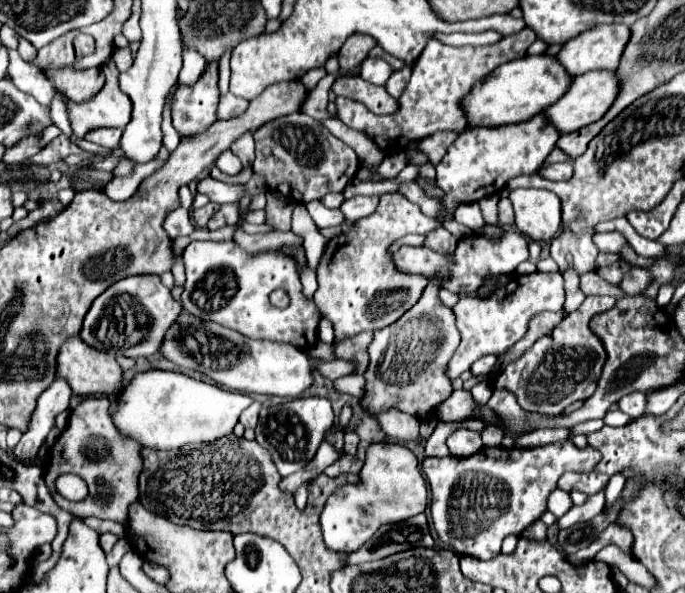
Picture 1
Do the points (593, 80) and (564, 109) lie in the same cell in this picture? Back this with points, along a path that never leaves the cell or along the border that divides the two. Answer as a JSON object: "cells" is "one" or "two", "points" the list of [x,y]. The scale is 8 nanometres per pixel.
{"cells":"one","points":[[565,107]]}

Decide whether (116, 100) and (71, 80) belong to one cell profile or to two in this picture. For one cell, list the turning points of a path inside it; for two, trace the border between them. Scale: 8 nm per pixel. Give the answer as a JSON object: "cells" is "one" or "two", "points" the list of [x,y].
{"cells":"two","points":[[63,96],[66,96],[74,103],[93,100],[105,84],[102,68]]}

